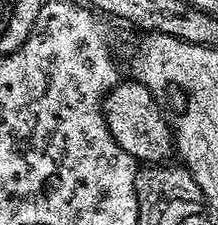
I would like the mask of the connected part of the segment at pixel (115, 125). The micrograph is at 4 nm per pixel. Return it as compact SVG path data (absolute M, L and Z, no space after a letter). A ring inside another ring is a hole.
M122 81L116 83L107 93L103 108L107 129L111 129L111 137L129 156L145 165L161 165L165 159L175 151L173 131L169 127L169 120L155 97L142 83L136 81Z

